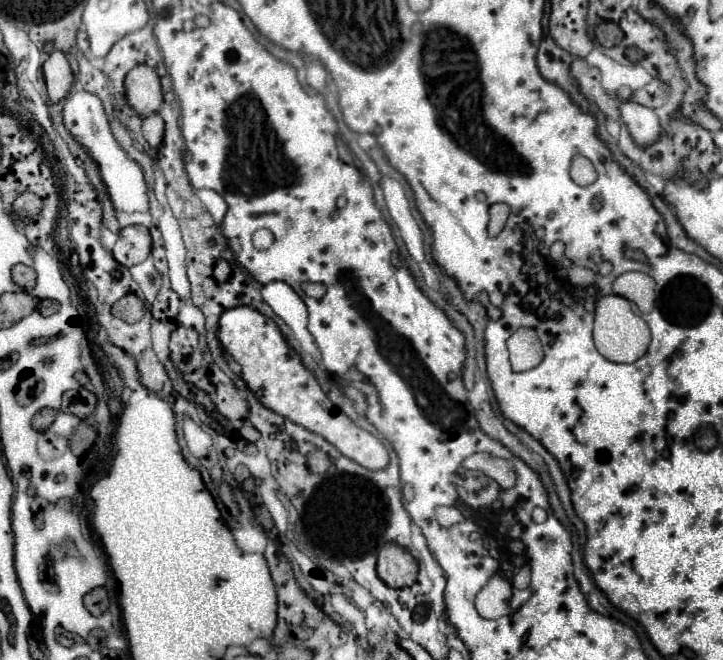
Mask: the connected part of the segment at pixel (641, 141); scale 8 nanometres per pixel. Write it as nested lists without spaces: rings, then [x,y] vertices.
[[[623,101],[619,111],[621,111],[623,123],[629,129],[631,139],[639,147],[649,147],[649,145],[657,143],[657,139],[661,139],[663,127],[661,127],[661,121],[659,121],[659,115],[655,113],[655,109],[649,109],[645,105],[639,105],[633,101]]]

